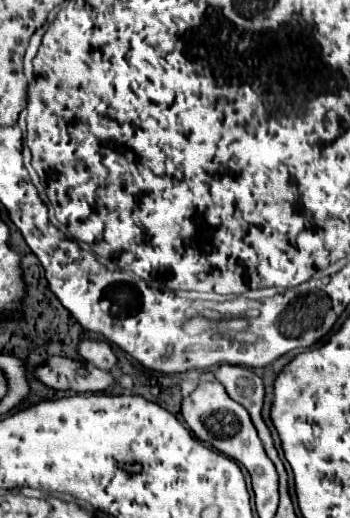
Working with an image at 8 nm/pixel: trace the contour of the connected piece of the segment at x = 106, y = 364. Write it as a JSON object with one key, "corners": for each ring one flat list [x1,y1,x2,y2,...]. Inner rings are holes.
{"corners":[[84,339,84,341,80,343,78,353,80,353,88,363,98,363,98,367,104,369,104,371,110,371,110,369,118,363,112,347,110,347,106,341,90,341,90,339]]}

